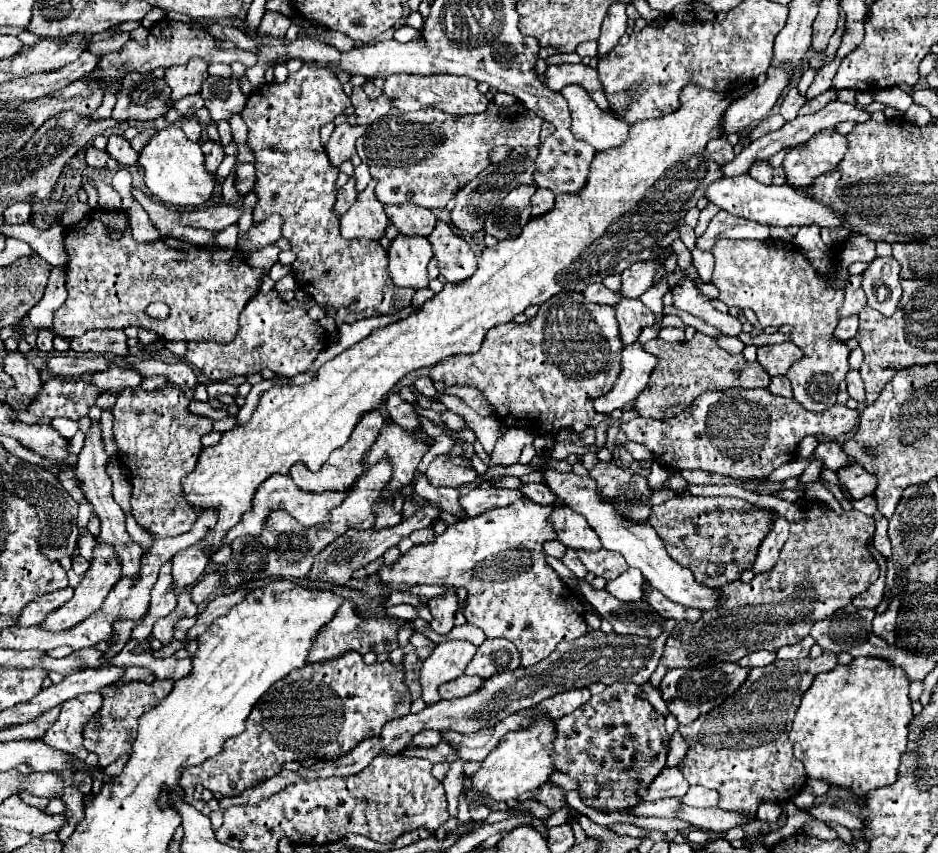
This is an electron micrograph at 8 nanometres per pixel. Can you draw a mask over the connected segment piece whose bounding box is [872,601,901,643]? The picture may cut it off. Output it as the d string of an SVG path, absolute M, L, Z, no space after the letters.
M891 601L885 613L875 615L872 622L873 633L885 639L887 643L895 643L895 617L899 611L899 601Z

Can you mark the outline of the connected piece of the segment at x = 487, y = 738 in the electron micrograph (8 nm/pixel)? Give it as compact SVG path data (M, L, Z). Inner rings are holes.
M525 713L509 715L507 719L499 721L493 727L487 727L477 733L457 733L457 731L439 731L443 735L443 741L449 743L453 749L457 749L457 757L463 761L481 761L497 743L499 739L515 729L523 729L533 725L533 719Z

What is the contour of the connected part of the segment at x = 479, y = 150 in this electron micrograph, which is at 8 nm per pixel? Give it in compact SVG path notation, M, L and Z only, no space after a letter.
M521 101L511 107L495 109L497 113L485 113L477 117L461 117L461 121L453 121L447 113L439 113L435 109L421 109L415 113L399 113L393 109L389 115L381 117L357 141L357 153L363 163L369 165L371 177L377 181L375 197L383 205L399 205L399 203L415 203L427 209L443 209L449 199L455 197L457 187L471 181L477 173L489 167L489 151L499 145L513 145L513 147L537 147L539 145L539 131L543 119L531 113Z

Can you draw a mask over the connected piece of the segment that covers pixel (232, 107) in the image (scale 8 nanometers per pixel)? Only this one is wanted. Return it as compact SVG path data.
M207 77L201 85L201 97L205 99L205 107L213 121L229 121L235 113L241 113L247 103L239 85L233 79L223 77Z

